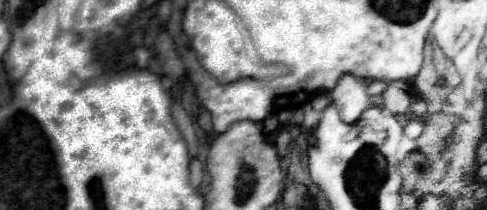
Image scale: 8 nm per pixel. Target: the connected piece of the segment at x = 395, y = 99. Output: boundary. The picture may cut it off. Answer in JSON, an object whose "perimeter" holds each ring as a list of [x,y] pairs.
{"perimeter":[[[390,82],[386,92],[382,94],[384,108],[392,114],[404,114],[410,110],[410,94],[408,94],[408,82]]]}

